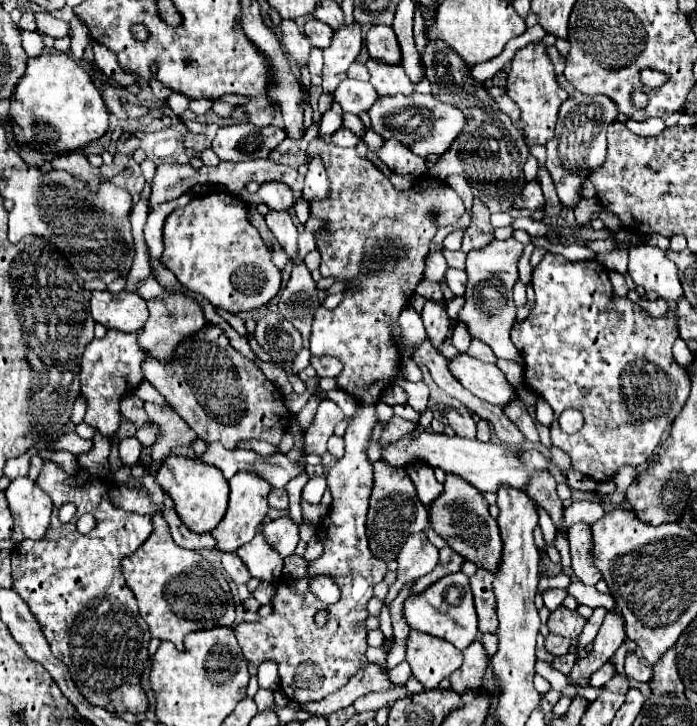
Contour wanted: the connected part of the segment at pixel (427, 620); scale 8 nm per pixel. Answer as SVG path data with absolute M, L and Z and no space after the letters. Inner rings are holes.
M464 572L448 574L448 576L440 578L438 582L434 582L432 586L428 586L424 592L406 598L404 618L412 630L438 636L442 640L452 642L458 650L464 650L478 636L478 618L476 618L476 610L474 610L468 576Z

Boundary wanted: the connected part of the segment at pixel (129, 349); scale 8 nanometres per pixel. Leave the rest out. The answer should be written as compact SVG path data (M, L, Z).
M108 330L102 340L92 340L82 356L82 396L86 400L86 416L84 422L94 426L102 436L112 438L120 428L120 400L126 394L132 394L136 386L144 380L142 362L146 354L138 348L136 334L126 334L118 330Z

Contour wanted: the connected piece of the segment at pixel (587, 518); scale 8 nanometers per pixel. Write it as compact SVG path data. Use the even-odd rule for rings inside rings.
M572 502L568 508L562 510L564 526L572 526L574 522L586 522L592 526L602 516L604 516L604 510L598 502Z

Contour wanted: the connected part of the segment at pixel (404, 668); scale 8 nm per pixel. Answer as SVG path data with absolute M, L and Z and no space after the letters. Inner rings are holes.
M400 662L396 668L392 668L390 672L388 672L388 678L390 678L390 682L394 682L396 686L400 684L400 686L404 686L406 684L406 680L410 678L410 666L408 666L408 662Z

